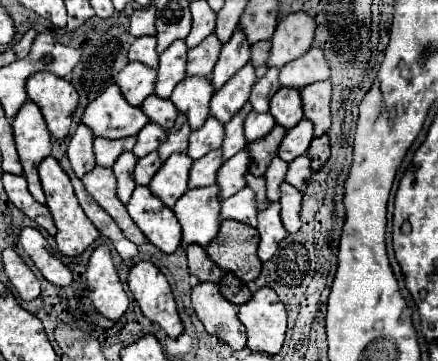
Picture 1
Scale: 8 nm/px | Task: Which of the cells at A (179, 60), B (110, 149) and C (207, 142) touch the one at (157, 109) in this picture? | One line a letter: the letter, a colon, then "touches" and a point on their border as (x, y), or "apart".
A: touches (160, 97)
B: apart
C: apart

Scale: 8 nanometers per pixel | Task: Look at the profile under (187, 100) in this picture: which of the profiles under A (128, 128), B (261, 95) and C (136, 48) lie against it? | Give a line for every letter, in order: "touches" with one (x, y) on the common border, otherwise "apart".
A: apart
B: apart
C: apart

